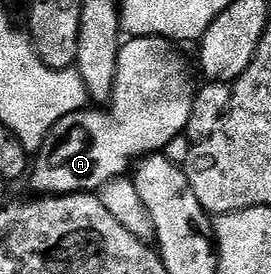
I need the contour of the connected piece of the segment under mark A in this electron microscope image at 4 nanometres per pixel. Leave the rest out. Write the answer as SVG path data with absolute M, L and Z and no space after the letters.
M134 36L121 43L118 74L110 101L112 112L81 110L62 118L52 127L30 168L30 181L32 180L32 188L36 191L33 193L46 196L73 196L79 192L99 193L112 180L123 177L128 167L129 171L145 156L163 153L164 147L171 140L185 135L196 92L192 88L188 64L180 57L176 48L179 47L163 36Z

